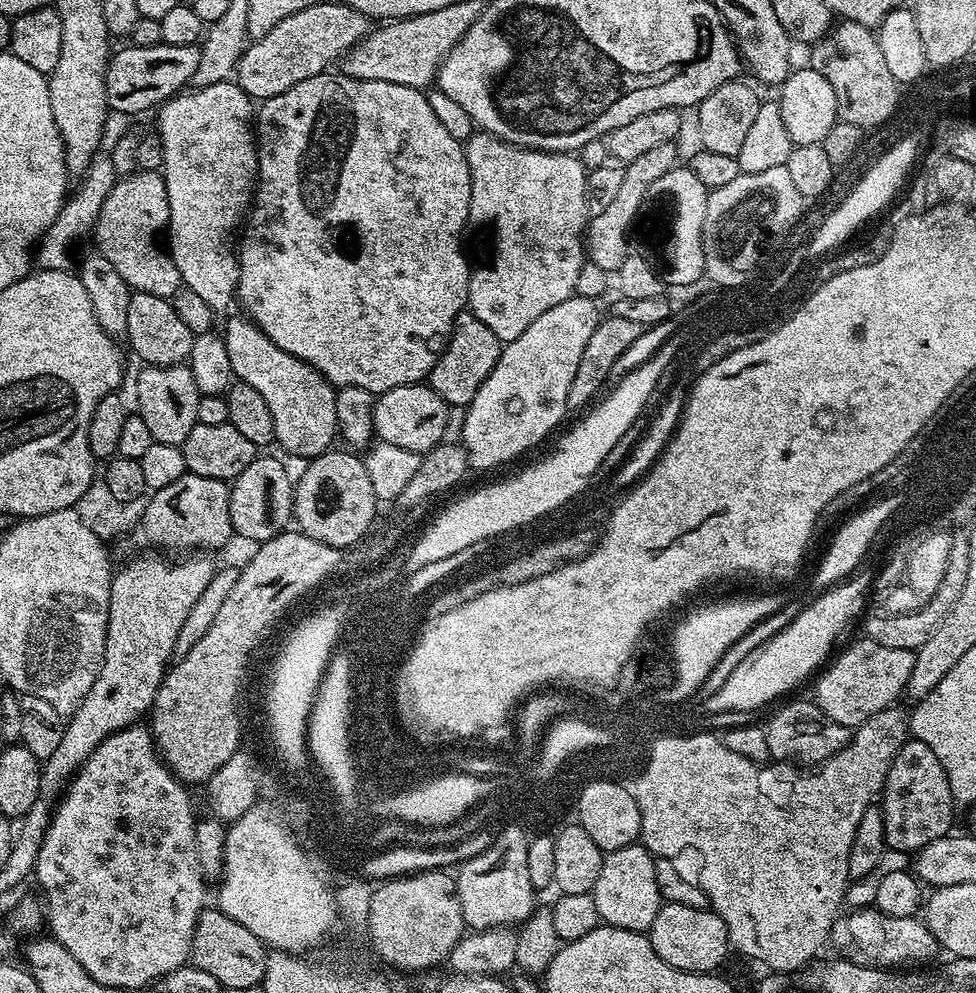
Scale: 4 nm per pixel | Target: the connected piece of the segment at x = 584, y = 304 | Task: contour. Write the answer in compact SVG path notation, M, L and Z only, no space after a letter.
M574 295L566 302L558 302L554 310L546 310L542 318L537 318L531 326L526 326L518 338L507 341L503 345L494 370L482 382L478 394L466 405L468 412L464 416L464 425L460 428L459 439L467 453L467 462L475 468L496 468L515 456L531 450L540 444L560 424L564 412L569 411L568 395L570 382L574 382L574 374L578 374L578 361L582 359L582 350L586 350L586 342L590 342L590 334L594 334L600 325L602 312L596 309L596 300L585 296Z

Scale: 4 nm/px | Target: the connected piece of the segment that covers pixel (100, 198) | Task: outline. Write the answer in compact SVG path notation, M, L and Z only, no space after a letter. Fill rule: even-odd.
M108 150L97 152L96 157L90 162L90 166L85 170L84 175L79 177L80 184L71 189L70 195L65 199L64 207L61 208L58 218L54 221L40 237L39 244L34 249L34 264L40 270L58 270L59 272L72 272L74 268L74 260L72 264L72 247L76 244L79 236L84 236L93 231L96 226L96 219L102 210L102 202L106 202L106 194L110 194L110 190L116 185L117 174L111 161L111 154Z

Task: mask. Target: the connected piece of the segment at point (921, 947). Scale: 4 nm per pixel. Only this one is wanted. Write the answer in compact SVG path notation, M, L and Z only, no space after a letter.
M870 906L838 916L831 928L829 943L843 959L858 965L887 968L921 965L918 963L930 959L940 948L927 924L919 917L890 918Z

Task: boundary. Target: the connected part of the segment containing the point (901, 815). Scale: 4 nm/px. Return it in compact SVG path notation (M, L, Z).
M909 738L898 750L890 774L886 774L878 805L884 816L887 847L897 848L899 852L919 850L953 831L954 801L946 770L942 770L942 762L938 762L934 750L921 740Z

